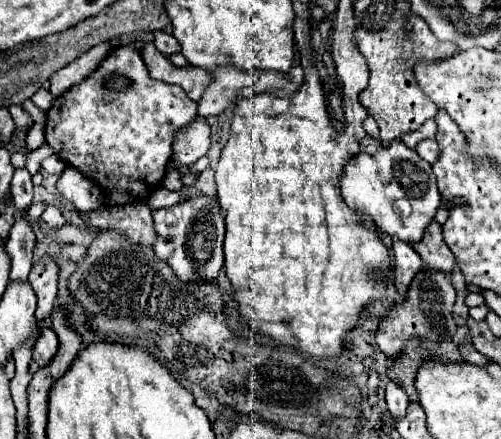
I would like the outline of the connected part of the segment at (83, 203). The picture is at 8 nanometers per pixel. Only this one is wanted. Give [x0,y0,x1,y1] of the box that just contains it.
[57,166,103,210]

